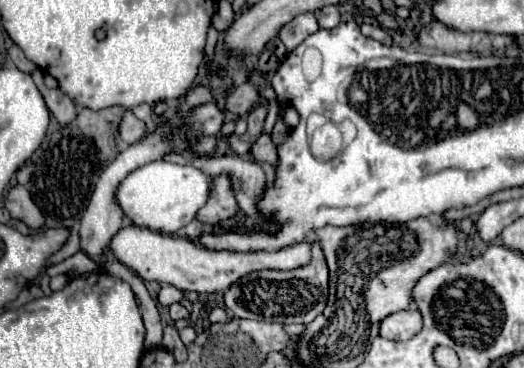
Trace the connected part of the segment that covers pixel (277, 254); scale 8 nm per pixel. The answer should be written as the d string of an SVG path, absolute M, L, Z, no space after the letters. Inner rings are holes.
M124 225L112 237L110 251L120 263L124 263L128 269L138 273L144 281L158 281L158 283L174 285L182 291L196 291L196 293L212 293L212 291L222 293L246 273L260 271L260 269L296 269L310 261L308 241L288 245L280 251L238 253L238 251L208 249L188 239L180 239L176 235L166 235L166 233L156 233L150 229L136 227L136 225Z

